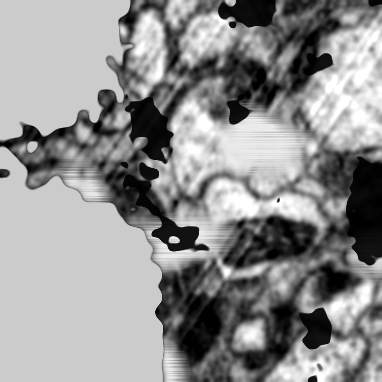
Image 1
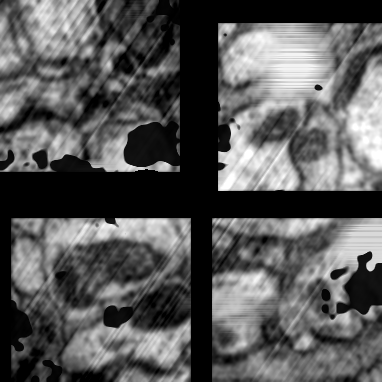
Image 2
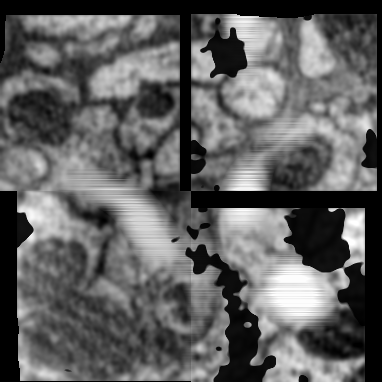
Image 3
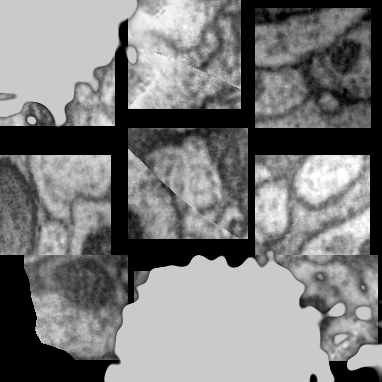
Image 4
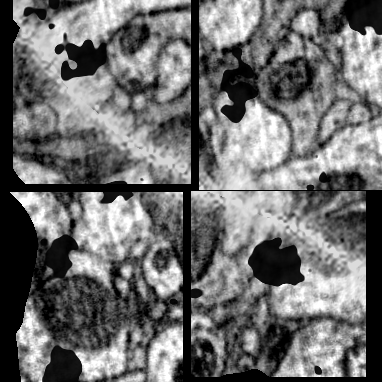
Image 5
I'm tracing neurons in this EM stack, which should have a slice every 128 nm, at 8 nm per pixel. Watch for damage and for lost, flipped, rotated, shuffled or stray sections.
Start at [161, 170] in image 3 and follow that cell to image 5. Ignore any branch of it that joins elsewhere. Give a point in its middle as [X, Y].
[177, 70]

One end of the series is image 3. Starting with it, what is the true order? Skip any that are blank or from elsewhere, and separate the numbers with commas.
3, 5, 4, 2, 1

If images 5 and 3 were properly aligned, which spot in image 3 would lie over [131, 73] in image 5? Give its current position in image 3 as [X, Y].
[142, 139]

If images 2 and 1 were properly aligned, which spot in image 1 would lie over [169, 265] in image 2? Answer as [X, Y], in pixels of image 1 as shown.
[334, 242]

